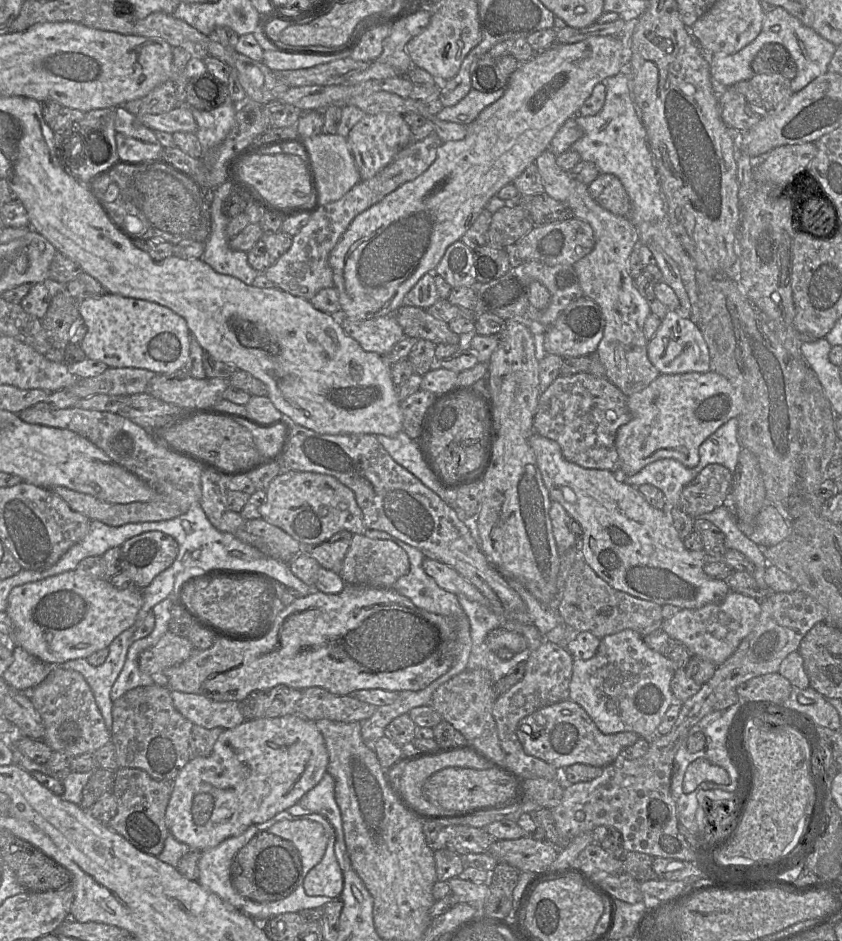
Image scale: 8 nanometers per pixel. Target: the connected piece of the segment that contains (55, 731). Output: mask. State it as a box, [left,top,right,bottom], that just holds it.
[28,666,111,757]

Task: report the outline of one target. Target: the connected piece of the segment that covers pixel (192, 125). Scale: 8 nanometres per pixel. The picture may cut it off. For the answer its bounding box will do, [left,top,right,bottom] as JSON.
[138,105,197,133]

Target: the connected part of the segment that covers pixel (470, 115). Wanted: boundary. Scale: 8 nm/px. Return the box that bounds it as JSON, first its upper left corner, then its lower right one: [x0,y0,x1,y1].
[436,88,505,125]

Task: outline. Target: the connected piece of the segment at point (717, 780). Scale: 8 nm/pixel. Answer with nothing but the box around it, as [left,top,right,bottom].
[683,758,730,794]

